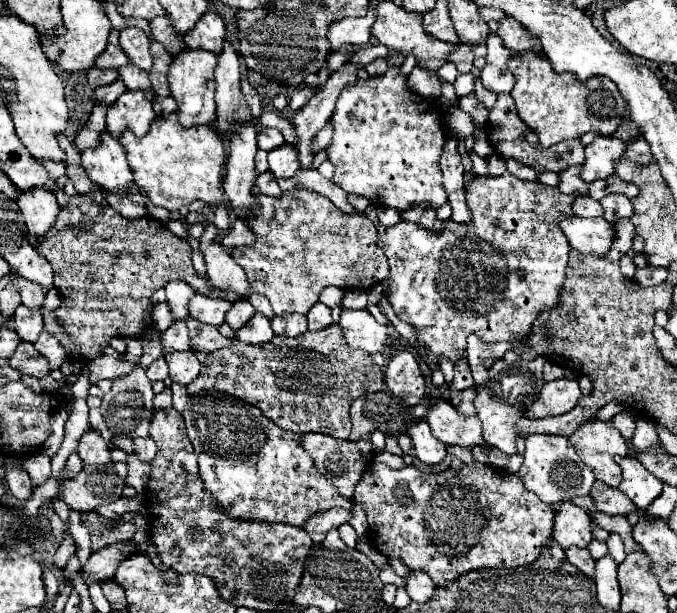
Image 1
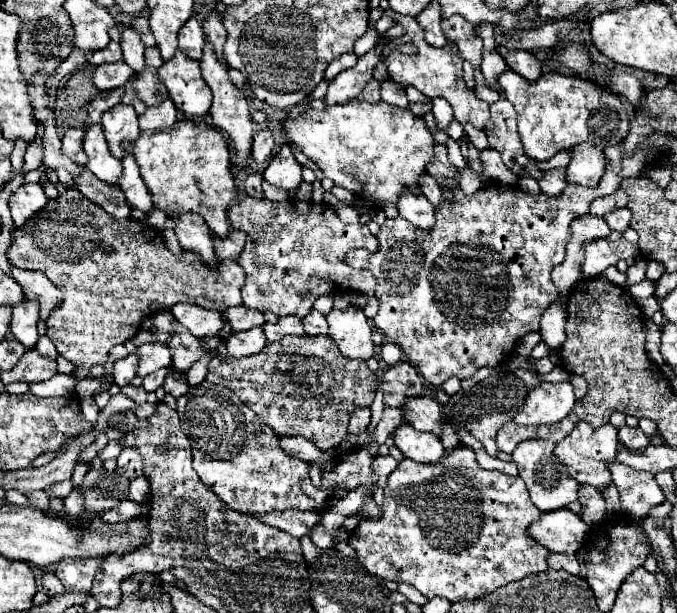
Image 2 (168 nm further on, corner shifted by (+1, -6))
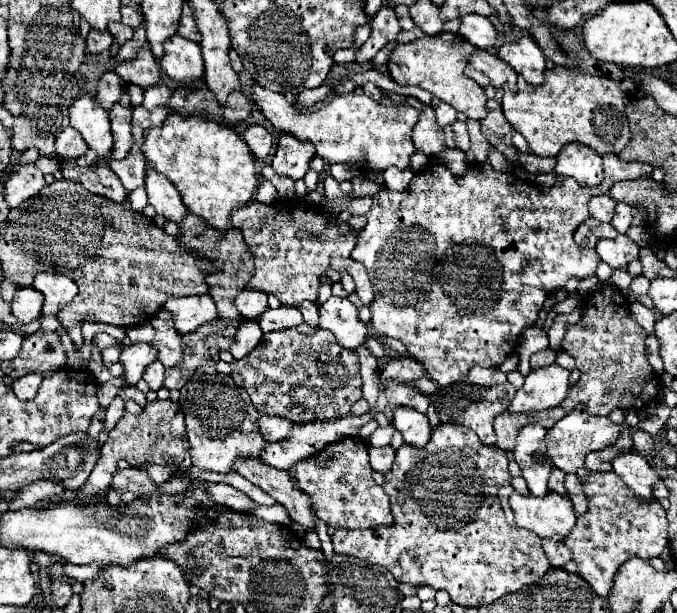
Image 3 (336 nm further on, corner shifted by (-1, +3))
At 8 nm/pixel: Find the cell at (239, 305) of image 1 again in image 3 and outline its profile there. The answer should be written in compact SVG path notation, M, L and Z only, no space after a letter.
M243 289L237 299L235 305L241 313L243 319L255 319L259 317L263 311L267 311L267 295L263 291L251 291L251 289Z

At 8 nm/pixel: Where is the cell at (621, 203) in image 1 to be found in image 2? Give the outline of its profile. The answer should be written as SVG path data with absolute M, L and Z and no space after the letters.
M621 208L621 210L613 210L605 216L605 222L609 224L611 230L623 234L627 228L629 228L629 220L631 220L631 212L627 208Z

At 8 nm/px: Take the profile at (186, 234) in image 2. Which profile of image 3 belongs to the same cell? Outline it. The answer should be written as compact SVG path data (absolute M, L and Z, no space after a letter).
M147 167L145 189L147 189L147 195L149 195L149 203L155 207L157 213L161 213L163 217L167 217L175 223L183 221L183 217L187 215L189 209L185 209L183 199L179 197L177 189L173 187L173 183L165 175Z

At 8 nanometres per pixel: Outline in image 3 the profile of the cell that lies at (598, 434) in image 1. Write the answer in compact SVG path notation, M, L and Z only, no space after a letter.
M579 405L567 417L559 419L559 423L551 431L547 431L547 453L557 469L561 469L563 473L577 473L577 469L583 467L587 453L615 445L619 435L621 427L613 423L609 417L593 417L585 411L585 407Z

